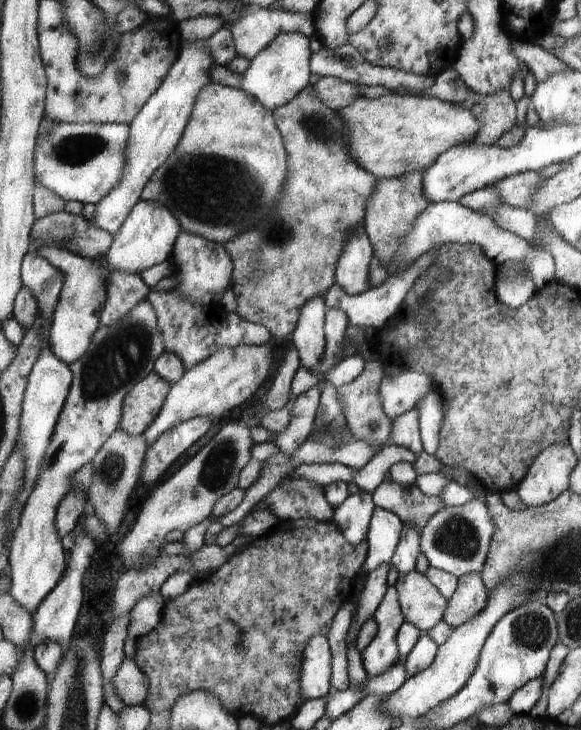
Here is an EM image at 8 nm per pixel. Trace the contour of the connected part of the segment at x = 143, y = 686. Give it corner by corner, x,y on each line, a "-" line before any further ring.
126,656
123,663
114,680
118,698
122,698
128,707
144,705
150,694
150,678
144,674
136,659

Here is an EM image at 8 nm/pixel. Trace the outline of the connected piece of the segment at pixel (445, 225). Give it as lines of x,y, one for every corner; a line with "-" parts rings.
448,200
432,202
432,204
428,204
428,208
420,216
416,216
412,230
404,238
402,246
398,248
398,256
394,260
412,264
424,252
428,252
428,250
445,243
478,244
482,248
482,252
496,264
505,260
522,262
526,266
526,270
530,270
536,289
541,289
548,282
552,282
555,279
555,262
549,251
544,248
530,246
530,243
520,238
520,236
496,226
487,215
476,212
468,208
468,206
462,206
459,202
450,202

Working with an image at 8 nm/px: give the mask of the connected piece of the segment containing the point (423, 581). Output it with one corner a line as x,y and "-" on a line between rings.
416,569
399,574
394,585
405,622
416,625
426,633
443,620
448,599
428,580
425,573

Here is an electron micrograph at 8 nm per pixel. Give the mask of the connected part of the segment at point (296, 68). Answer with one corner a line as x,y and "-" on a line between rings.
288,32
274,38
260,54
254,56
248,69
241,74
240,89
254,96
273,113
276,108
299,96
313,81
312,75
308,38
300,32

